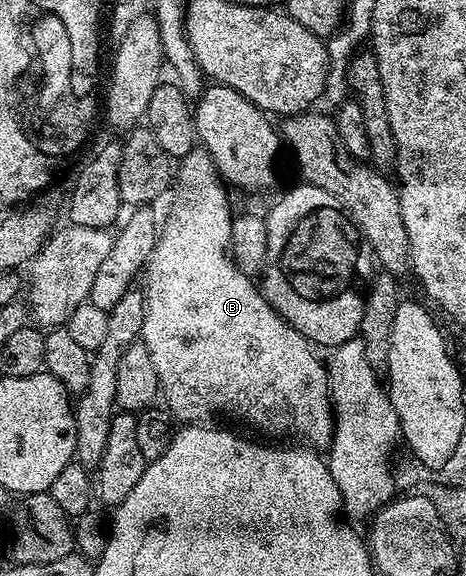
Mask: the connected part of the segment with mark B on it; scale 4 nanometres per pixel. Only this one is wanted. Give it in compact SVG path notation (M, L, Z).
M196 149L189 152L181 160L177 167L177 187L179 192L175 195L175 200L171 203L171 212L167 216L162 216L159 229L159 240L155 243L155 248L151 254L145 268L145 279L147 277L147 287L145 286L145 321L143 322L143 333L141 342L149 349L149 357L153 357L153 369L157 369L159 378L159 390L162 402L166 410L170 411L176 420L187 425L199 425L204 421L211 421L214 415L224 415L227 419L240 419L243 423L248 423L251 427L256 427L259 431L264 431L267 435L292 435L292 440L302 441L312 449L330 448L331 438L335 432L335 416L331 410L331 381L328 368L318 359L316 348L308 343L307 338L293 325L289 325L276 311L265 301L262 290L234 263L233 252L231 250L231 221L233 210L231 203L227 200L228 188L224 180L215 169L215 162L211 156L203 149Z

